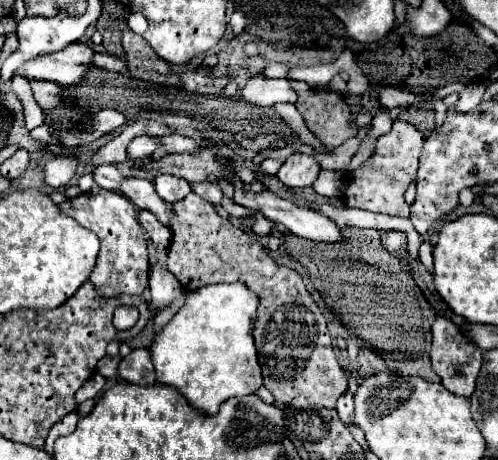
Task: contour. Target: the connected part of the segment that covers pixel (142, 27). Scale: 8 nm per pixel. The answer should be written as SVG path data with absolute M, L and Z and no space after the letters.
M132 13L130 17L128 17L128 27L134 31L134 33L144 33L146 29L148 29L148 21L146 21L146 17L142 15L142 13Z

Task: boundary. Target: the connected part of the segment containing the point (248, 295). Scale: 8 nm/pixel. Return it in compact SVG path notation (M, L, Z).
M244 283L204 285L196 291L188 291L182 309L154 335L150 347L158 381L176 387L188 397L192 407L208 415L214 415L230 397L256 393L262 385L262 371L252 337L258 307L258 295L244 287Z

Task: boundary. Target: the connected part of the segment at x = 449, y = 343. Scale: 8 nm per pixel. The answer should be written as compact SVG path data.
M436 317L434 325L432 325L432 349L430 349L430 361L432 361L432 369L442 377L442 385L456 393L456 395L464 395L470 397L476 385L476 375L480 371L482 365L482 351L478 347L472 347L458 331L458 327L446 319L446 317Z

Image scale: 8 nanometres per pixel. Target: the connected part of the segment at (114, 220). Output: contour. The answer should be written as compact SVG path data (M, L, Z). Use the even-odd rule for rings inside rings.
M102 189L100 193L82 193L74 199L66 199L58 205L62 213L70 215L82 227L94 231L102 243L98 253L98 263L90 275L90 281L104 297L114 297L124 293L142 295L148 285L148 241L146 233L138 221L138 211L130 199L118 191Z

